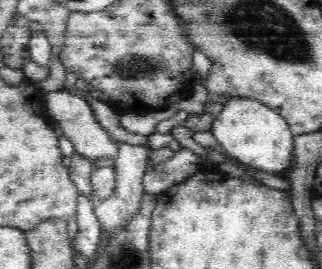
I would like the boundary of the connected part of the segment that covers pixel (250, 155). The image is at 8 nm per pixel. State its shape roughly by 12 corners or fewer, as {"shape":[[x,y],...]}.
{"shape":[[232,96],[213,120],[220,149],[286,177],[290,125],[253,98]]}

